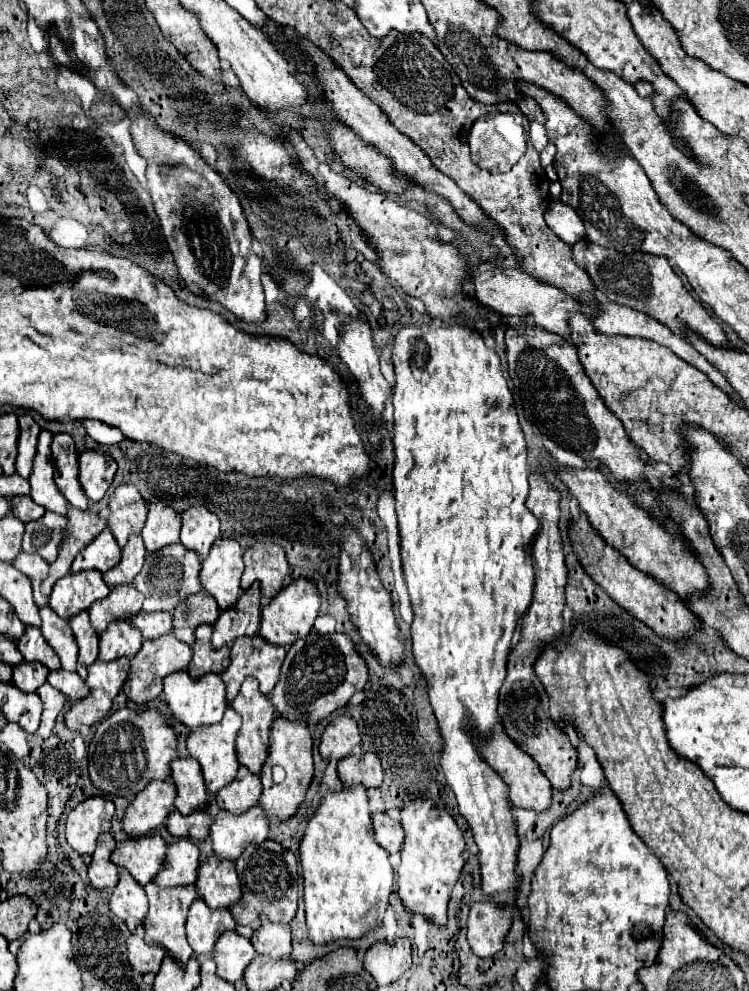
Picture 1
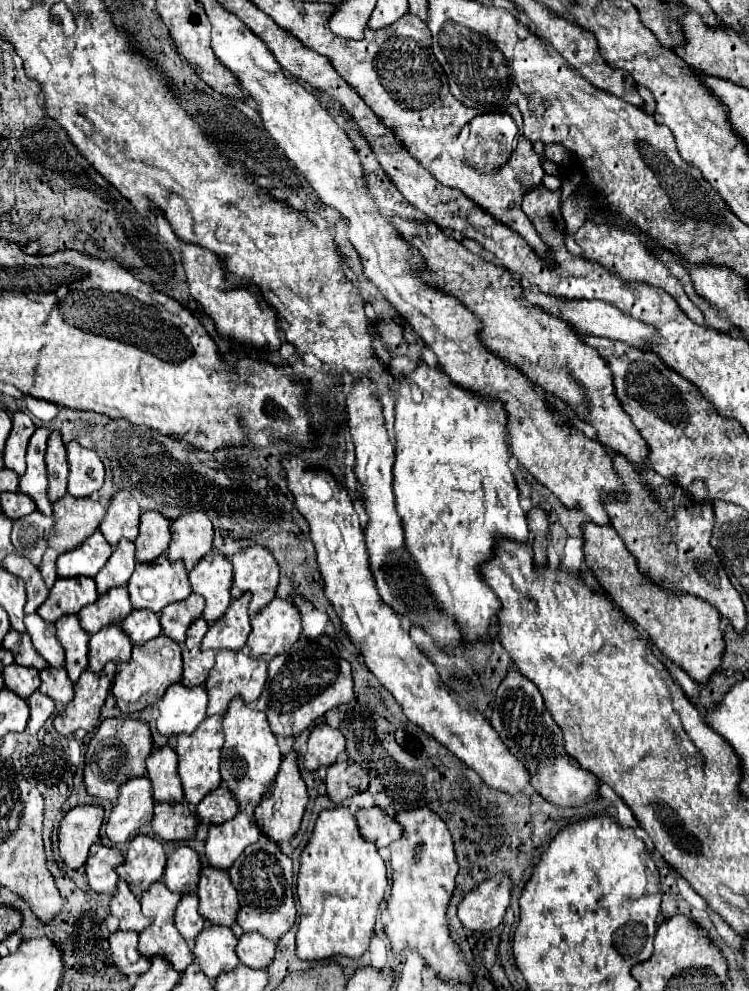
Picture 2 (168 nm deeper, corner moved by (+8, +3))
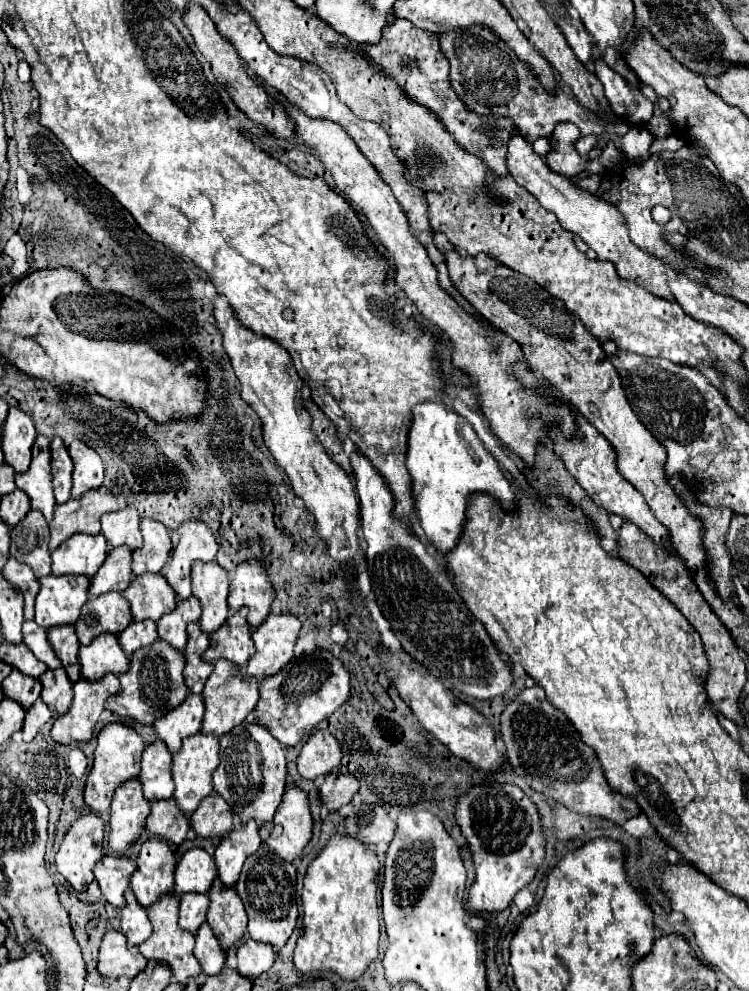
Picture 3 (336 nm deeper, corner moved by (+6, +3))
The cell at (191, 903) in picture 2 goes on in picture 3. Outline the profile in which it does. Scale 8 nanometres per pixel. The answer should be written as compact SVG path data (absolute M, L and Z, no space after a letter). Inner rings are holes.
M206 894L180 896L180 926L194 934L204 924L206 910L208 910L208 896Z

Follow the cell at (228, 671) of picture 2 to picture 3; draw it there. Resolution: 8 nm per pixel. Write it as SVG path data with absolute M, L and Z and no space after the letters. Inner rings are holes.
M218 660L214 664L214 672L208 676L208 680L204 684L202 698L206 704L202 730L206 734L222 736L222 734L230 732L234 726L242 724L246 720L246 716L256 708L256 702L260 698L258 678L248 678L248 674L244 674L244 668L232 666L228 660Z

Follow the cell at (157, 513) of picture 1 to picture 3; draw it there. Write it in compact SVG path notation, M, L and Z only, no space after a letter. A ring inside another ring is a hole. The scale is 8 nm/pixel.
M142 520L142 548L132 552L132 572L158 572L170 554L170 532L156 520Z

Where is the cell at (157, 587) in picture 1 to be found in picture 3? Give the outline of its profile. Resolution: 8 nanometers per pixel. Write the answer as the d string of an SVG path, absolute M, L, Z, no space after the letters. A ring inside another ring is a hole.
M140 574L134 576L130 586L122 592L130 602L134 620L158 620L176 608L176 592L168 586L162 574Z

